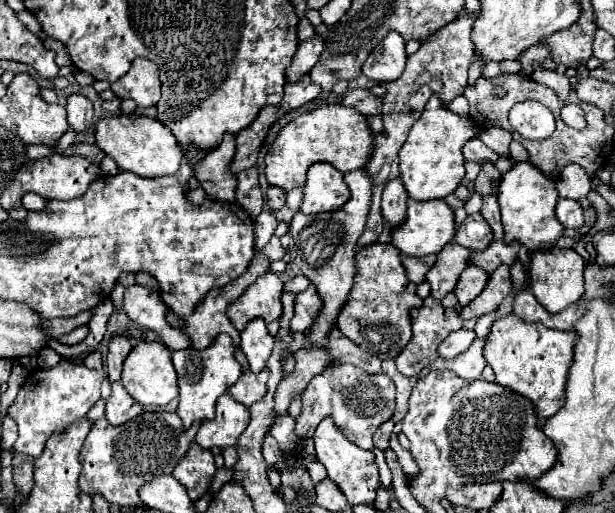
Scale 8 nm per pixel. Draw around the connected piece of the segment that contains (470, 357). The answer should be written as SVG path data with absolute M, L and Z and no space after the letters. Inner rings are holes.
M473 340L473 344L469 346L469 350L465 350L463 354L459 354L453 360L443 360L437 358L435 364L431 364L425 372L433 370L433 368L441 368L441 370L453 370L459 378L463 378L465 382L473 382L477 378L481 378L481 372L485 368L485 358L483 358L483 344L485 340Z

